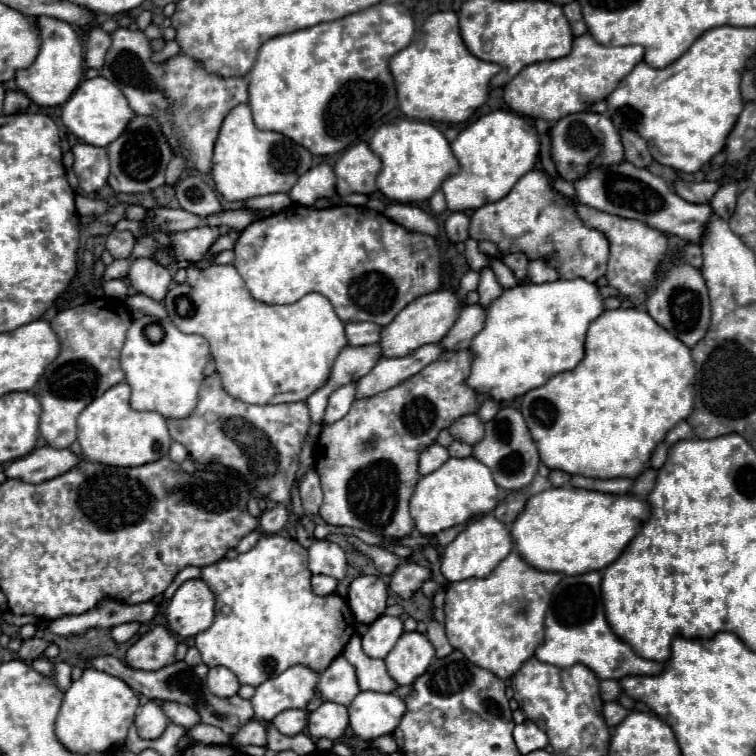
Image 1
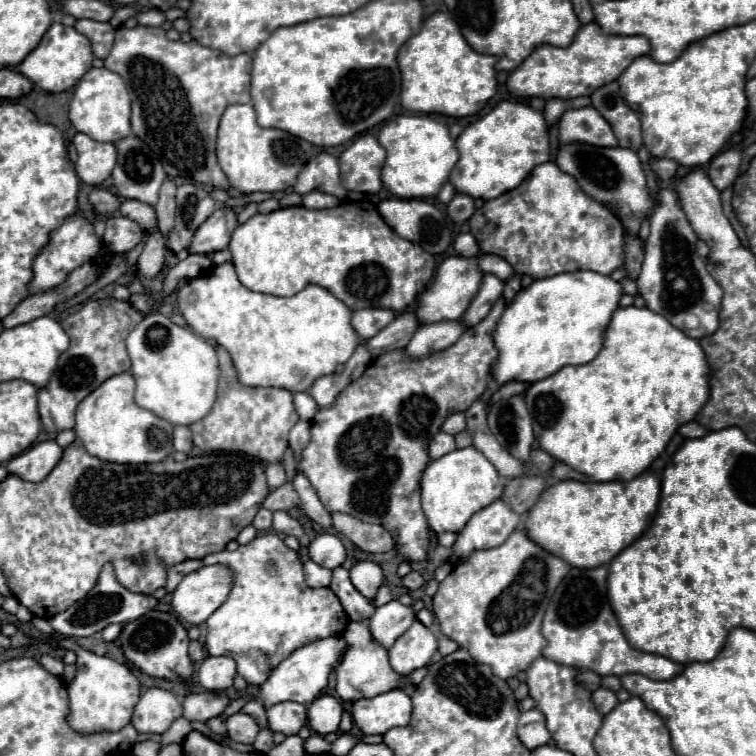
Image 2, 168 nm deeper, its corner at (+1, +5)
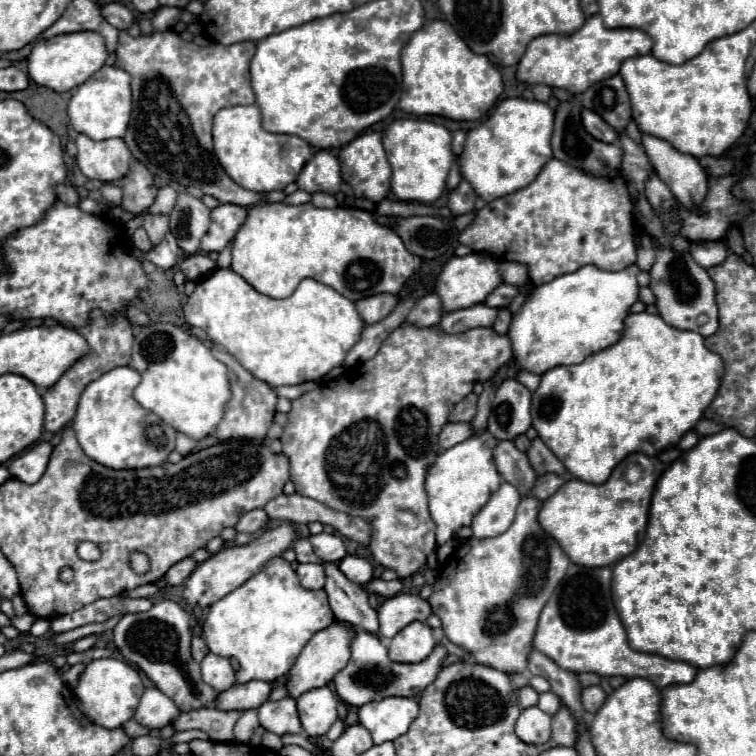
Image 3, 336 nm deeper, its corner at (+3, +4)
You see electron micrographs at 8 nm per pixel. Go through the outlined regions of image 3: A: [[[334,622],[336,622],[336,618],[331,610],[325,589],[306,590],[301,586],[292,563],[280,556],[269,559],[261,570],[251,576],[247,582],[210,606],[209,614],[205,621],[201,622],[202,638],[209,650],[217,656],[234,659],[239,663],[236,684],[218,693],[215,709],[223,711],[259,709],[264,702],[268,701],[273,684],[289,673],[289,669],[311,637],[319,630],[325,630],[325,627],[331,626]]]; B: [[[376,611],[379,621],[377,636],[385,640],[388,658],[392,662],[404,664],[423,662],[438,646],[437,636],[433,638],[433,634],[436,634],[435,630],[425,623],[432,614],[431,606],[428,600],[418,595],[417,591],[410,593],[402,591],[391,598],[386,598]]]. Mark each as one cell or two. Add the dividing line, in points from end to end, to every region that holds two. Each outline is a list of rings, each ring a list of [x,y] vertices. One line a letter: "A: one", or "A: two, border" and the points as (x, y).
A: two, border (236, 683), (252, 679), (262, 679), (272, 684)
B: two, border (424, 623), (418, 620), (411, 621), (386, 642)

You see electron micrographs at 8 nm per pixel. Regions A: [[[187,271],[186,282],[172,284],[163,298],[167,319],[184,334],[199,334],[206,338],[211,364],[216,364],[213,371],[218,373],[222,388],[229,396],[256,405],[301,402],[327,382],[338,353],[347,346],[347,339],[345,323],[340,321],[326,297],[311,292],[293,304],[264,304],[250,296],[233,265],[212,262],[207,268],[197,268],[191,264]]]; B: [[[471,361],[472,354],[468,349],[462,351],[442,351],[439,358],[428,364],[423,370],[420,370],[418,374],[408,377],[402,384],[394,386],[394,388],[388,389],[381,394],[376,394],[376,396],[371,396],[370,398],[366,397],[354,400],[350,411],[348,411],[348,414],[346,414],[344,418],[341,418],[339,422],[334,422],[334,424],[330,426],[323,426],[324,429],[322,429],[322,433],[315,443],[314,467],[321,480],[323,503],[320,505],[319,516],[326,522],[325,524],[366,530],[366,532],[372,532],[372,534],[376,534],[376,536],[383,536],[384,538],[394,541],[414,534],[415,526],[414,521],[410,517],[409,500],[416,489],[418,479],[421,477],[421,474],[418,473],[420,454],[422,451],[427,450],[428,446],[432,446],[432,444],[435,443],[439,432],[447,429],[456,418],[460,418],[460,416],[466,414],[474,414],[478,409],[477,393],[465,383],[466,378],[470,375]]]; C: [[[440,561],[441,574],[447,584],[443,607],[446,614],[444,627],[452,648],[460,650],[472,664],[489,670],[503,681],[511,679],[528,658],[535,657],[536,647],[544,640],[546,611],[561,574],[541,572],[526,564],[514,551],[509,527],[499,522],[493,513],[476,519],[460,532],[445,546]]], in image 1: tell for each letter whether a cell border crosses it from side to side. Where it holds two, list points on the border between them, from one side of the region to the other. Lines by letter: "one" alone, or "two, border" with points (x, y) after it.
A: one
B: one
C: two, border (513, 551), (485, 577), (471, 577), (447, 584)

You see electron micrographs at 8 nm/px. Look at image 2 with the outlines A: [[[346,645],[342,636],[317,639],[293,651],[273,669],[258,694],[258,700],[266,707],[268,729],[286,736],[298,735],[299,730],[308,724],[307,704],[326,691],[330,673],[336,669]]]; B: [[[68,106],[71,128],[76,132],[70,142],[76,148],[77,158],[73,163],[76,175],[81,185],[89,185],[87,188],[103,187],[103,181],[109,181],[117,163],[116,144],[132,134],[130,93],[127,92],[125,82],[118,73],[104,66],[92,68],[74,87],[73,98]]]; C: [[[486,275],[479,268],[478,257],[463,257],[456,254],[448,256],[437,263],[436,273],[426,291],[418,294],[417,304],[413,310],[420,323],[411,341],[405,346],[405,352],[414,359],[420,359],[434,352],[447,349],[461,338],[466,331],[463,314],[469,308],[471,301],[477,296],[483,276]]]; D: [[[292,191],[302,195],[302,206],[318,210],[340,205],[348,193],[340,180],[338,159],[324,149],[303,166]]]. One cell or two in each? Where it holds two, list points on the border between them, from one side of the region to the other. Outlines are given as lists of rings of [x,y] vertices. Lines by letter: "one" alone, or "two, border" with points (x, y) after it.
A: two, border (306, 706), (293, 700), (284, 700), (271, 704), (266, 708)
B: two, border (76, 132), (85, 132), (99, 141), (116, 143)
C: two, border (461, 319), (444, 319), (420, 324)
D: two, border (302, 196), (306, 192), (317, 189), (333, 194), (339, 200)

